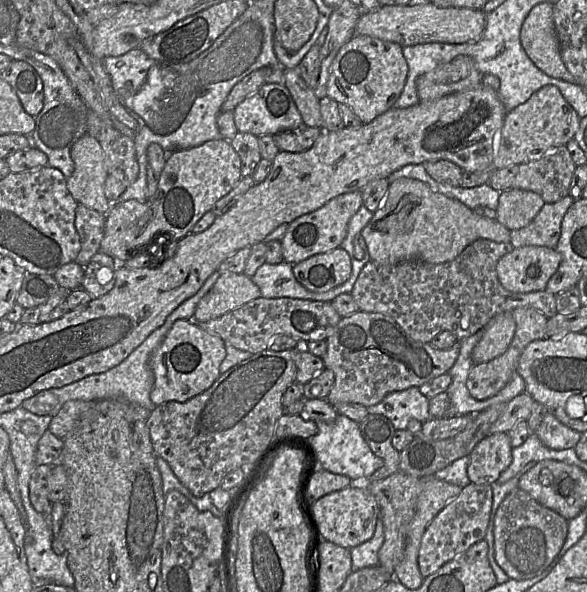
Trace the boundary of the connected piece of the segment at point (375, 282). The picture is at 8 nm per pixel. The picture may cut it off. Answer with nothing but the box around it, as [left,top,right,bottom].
[351,239,558,343]

